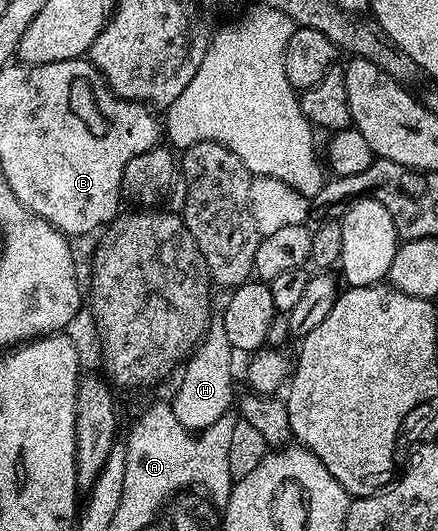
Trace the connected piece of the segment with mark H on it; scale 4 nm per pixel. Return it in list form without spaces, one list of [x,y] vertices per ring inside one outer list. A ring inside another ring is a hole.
[[[224,325],[209,326],[205,337],[183,366],[180,383],[174,397],[170,399],[171,407],[180,425],[193,431],[201,431],[211,427],[231,410],[236,397],[232,379],[232,357],[234,350],[228,337],[225,336]]]

